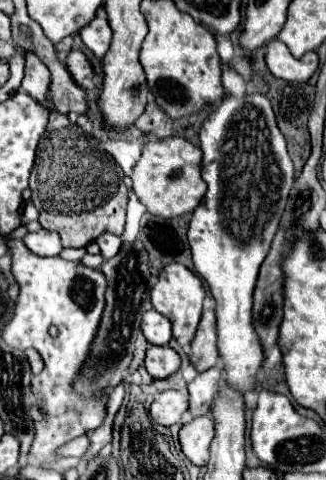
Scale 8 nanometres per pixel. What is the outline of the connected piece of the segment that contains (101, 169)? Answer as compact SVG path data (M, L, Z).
M51 111L49 125L39 141L35 165L29 179L29 189L33 191L33 205L39 209L39 223L43 229L57 231L65 247L85 247L95 241L101 233L121 235L125 229L125 205L127 205L127 185L123 183L123 173L117 163L99 147L99 141L87 135L79 125L71 125L67 115Z

